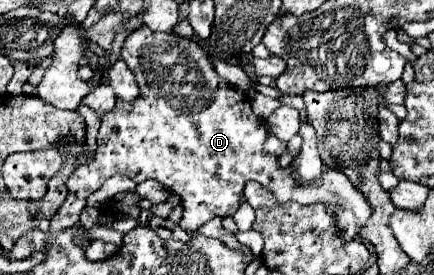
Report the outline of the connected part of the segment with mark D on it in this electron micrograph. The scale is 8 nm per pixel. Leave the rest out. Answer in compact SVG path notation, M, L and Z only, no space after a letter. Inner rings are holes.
M143 24L141 28L131 32L131 36L125 40L121 48L121 58L129 66L129 70L135 74L141 96L133 102L119 100L117 106L103 116L103 124L97 134L97 156L91 164L79 166L65 182L69 194L55 216L50 219L49 232L61 232L77 224L81 210L87 206L87 196L99 190L105 178L115 176L115 174L125 174L135 184L141 184L147 178L155 178L165 188L181 196L183 218L179 226L185 232L199 230L205 222L213 220L215 216L233 216L235 210L239 208L239 194L243 192L245 182L257 180L263 186L267 186L277 196L279 202L295 200L299 204L313 204L313 202L329 204L337 218L337 234L343 234L343 238L349 238L349 240L355 240L359 236L361 226L371 216L371 206L367 198L357 188L353 188L351 180L341 170L325 166L321 180L307 186L299 186L291 178L289 168L279 168L277 158L271 154L265 154L263 150L267 128L253 114L249 98L241 90L229 86L215 72L209 60L209 54L195 40L187 40L187 38L179 38L175 34L163 34L163 32L151 34L151 30L145 28Z

